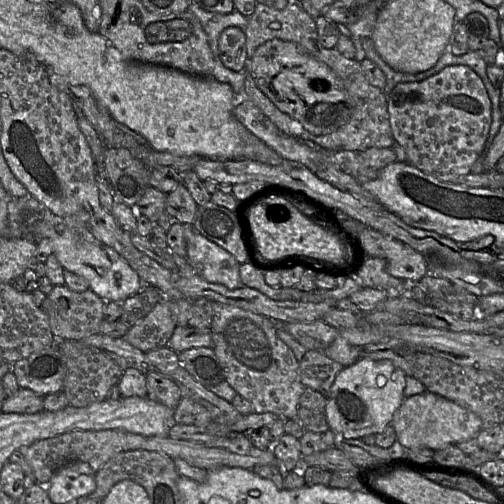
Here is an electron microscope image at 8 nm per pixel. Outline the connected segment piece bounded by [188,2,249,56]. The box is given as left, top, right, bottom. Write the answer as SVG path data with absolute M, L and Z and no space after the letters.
M192 2L188 9L201 22L207 34L210 48L213 55L219 56L219 39L221 33L229 27L239 27L245 31L249 18L233 10L230 13L222 14L204 10L198 3Z

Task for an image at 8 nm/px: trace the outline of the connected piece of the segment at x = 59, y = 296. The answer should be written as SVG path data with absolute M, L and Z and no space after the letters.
M55 285L43 303L51 330L57 340L80 341L88 336L99 333L99 327L104 320L106 301L101 299L91 289L75 292L64 285Z

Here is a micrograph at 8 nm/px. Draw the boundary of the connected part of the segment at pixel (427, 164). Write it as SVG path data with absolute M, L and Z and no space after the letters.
M466 65L446 66L424 80L397 84L388 95L388 113L394 139L405 150L408 163L450 183L458 183L460 177L471 172L484 149L492 122L492 105L485 85Z

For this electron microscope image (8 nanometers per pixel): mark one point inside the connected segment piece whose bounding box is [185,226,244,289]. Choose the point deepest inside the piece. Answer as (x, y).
(213, 263)

